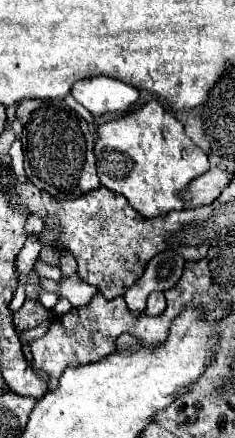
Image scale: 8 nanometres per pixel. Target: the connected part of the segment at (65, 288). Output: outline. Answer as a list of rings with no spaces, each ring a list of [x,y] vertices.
[[[72,275],[72,277],[62,277],[58,281],[58,289],[56,289],[58,297],[68,299],[74,307],[82,307],[86,303],[90,303],[90,297],[94,295],[94,287],[84,283],[80,277]]]

